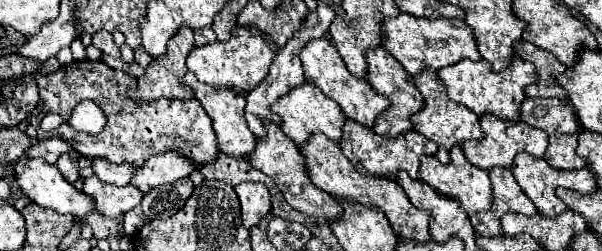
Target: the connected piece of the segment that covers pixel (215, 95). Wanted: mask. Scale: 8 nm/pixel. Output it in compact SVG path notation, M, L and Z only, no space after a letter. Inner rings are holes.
M190 71L184 75L182 79L184 83L188 83L194 91L194 97L202 103L202 107L206 109L206 113L210 115L212 123L214 123L214 131L218 137L218 145L222 153L228 155L240 155L240 157L248 157L248 153L252 153L254 145L256 145L256 137L252 135L252 131L248 131L246 125L246 117L244 117L244 107L246 107L246 97L230 87L210 87L204 85L200 81L196 81L196 75L192 75Z

